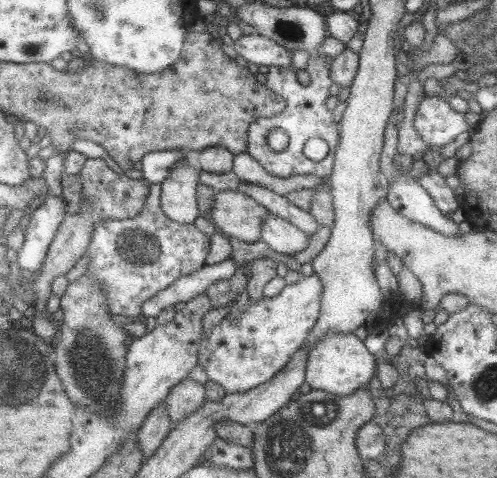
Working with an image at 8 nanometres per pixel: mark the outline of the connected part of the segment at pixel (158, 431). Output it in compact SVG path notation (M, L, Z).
M163 401L150 410L144 418L144 424L137 430L138 446L144 452L144 462L148 461L150 456L156 452L156 448L164 442L164 438L168 436L171 428L170 414Z

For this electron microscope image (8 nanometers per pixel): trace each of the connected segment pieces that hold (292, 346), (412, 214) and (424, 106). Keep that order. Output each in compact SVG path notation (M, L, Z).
M315 271L286 285L277 296L264 296L257 303L250 302L250 295L242 292L242 298L237 298L227 316L212 331L201 336L198 365L204 367L207 380L218 382L230 395L248 393L267 383L286 367L307 340L320 317L323 294L324 286Z
M407 173L396 177L389 184L390 190L384 199L402 216L406 216L412 222L420 222L440 234L460 236L462 232L458 223L434 204L434 199L417 179Z
M426 96L418 104L414 128L424 142L432 144L433 148L440 148L454 142L459 135L469 132L471 124L466 121L464 113L450 107L448 100L438 96Z

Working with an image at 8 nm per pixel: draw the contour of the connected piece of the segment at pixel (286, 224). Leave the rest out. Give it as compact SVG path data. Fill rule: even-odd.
M268 213L261 228L261 239L280 254L294 255L308 247L310 236L290 221Z

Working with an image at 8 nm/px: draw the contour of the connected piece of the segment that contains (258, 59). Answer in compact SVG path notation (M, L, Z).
M252 32L251 35L242 35L233 44L237 54L242 56L248 63L258 66L279 66L286 68L292 64L292 52L280 43L270 40L267 36Z

